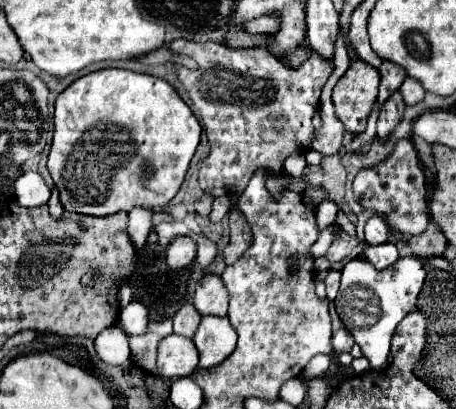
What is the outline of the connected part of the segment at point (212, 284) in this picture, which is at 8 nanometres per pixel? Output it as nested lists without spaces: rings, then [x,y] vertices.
[[[204,274],[204,278],[196,284],[194,306],[204,314],[226,316],[228,312],[228,290],[222,284],[222,278],[216,274]]]

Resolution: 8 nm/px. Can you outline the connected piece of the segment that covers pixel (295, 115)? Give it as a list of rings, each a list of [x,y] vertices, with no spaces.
[[[174,40],[170,42],[170,52],[186,54],[198,62],[198,68],[186,68],[182,64],[174,64],[178,80],[184,84],[188,94],[192,96],[192,104],[200,114],[200,120],[206,128],[210,154],[200,166],[198,184],[210,196],[232,196],[240,194],[250,182],[256,168],[268,168],[280,172],[284,160],[292,154],[306,154],[310,150],[310,142],[314,138],[312,116],[318,110],[320,92],[334,72],[334,64],[328,58],[322,58],[318,52],[308,52],[308,58],[294,72],[282,72],[282,62],[274,60],[270,52],[262,48],[248,50],[232,50],[216,42],[192,42],[192,40]]]

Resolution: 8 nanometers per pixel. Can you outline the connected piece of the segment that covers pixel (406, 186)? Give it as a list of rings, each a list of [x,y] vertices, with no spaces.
[[[398,140],[394,144],[392,154],[378,162],[376,166],[362,168],[354,178],[354,200],[364,208],[376,210],[380,216],[386,216],[386,224],[390,230],[400,232],[402,236],[418,236],[426,230],[430,222],[428,202],[426,202],[426,180],[424,170],[418,160],[418,152],[410,140]]]

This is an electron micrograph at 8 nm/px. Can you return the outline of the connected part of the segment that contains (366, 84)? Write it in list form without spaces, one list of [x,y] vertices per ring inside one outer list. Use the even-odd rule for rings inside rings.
[[[352,60],[346,74],[334,86],[336,116],[348,132],[364,132],[366,118],[378,96],[378,80],[380,72],[372,64]]]

